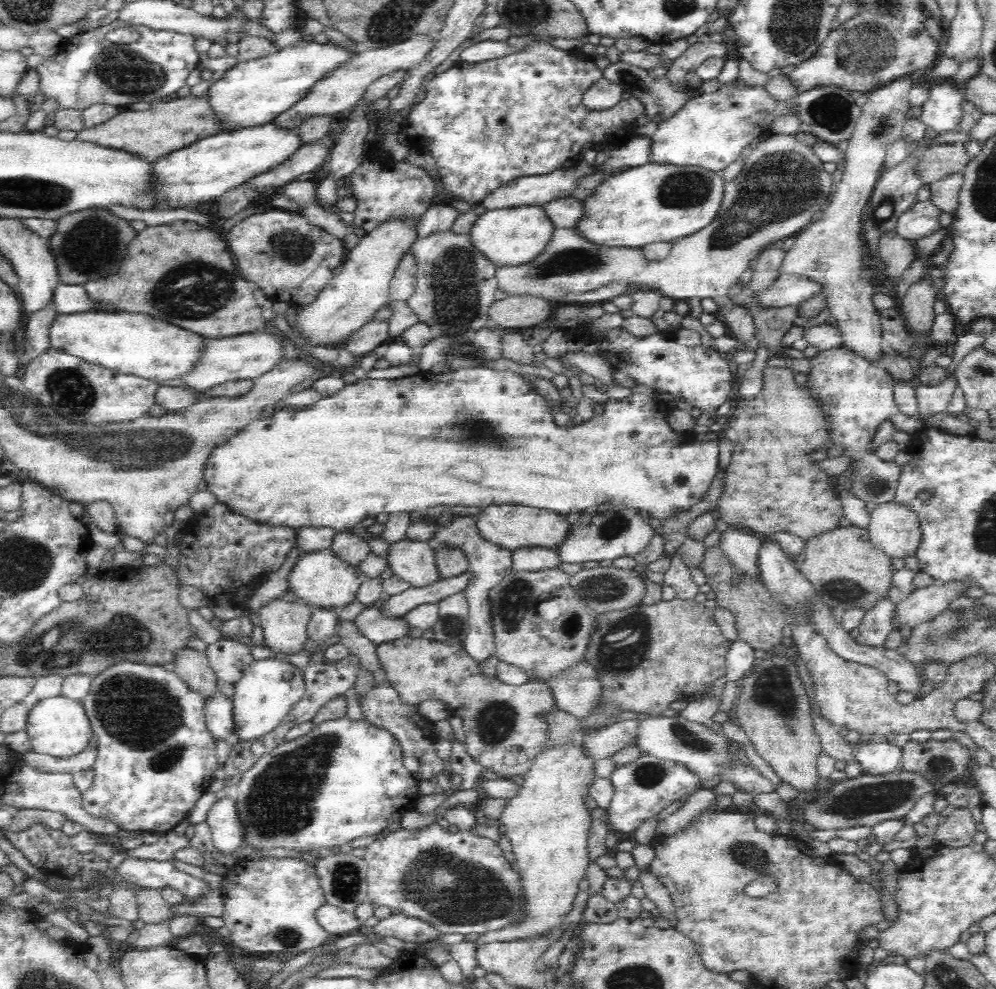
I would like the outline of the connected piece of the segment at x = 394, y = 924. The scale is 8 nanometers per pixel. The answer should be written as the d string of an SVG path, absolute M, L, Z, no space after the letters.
M404 913L390 915L386 920L380 921L374 932L380 936L392 936L404 943L415 945L429 941L439 940L443 936L438 929L426 921L416 917L406 916Z

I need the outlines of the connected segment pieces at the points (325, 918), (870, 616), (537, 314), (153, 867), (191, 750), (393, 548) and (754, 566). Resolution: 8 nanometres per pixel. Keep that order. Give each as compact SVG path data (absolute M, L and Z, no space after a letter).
M328 903L316 910L316 918L328 934L336 936L353 934L362 924L354 912L348 912Z
M883 599L865 612L861 623L851 630L851 636L859 643L873 647L882 647L893 629L892 618L896 605L889 599Z
M532 295L507 296L494 301L489 308L489 319L498 326L519 331L542 325L550 320L550 301Z
M126 857L116 868L117 876L126 883L162 890L172 887L179 890L188 901L210 892L207 883L174 867L172 861L158 862Z
M123 661L93 677L82 703L93 735L98 738L98 752L92 766L93 783L81 793L84 810L130 832L163 834L187 818L198 798L209 791L212 774L220 767L215 741L205 721L206 700L198 691L190 690L174 671L166 671L162 666Z
M403 539L396 545L392 544L389 547L388 554L385 556L389 567L392 570L393 576L407 582L412 588L420 588L420 586L430 586L434 582L441 580L436 566L434 549L427 542Z
M730 527L721 534L719 547L744 576L762 584L758 571L758 551L763 544L764 540L760 537Z

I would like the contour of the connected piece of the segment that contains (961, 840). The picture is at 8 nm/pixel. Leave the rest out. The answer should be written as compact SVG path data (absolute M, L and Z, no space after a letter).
M956 808L934 828L935 844L958 848L973 844L976 821L969 808Z

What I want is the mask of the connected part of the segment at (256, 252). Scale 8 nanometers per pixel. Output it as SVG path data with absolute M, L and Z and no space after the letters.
M279 208L265 210L242 219L225 237L229 251L235 260L237 271L253 286L268 296L270 301L285 302L304 308L312 304L318 293L330 282L334 271L343 264L346 256L345 243L318 226L311 225L302 215Z

